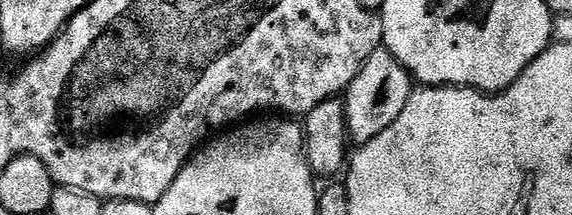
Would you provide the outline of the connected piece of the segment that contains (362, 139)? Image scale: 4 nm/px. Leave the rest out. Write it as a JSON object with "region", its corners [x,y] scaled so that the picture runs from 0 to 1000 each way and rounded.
{"region":[[[673,214],[661,223],[629,307],[629,344],[615,363],[615,381],[603,419],[601,479],[605,488],[605,609],[621,674],[631,679],[650,660],[650,642],[663,633],[692,549],[699,549],[699,512],[713,474],[713,456],[727,423],[726,377],[708,307],[677,233]]]}

